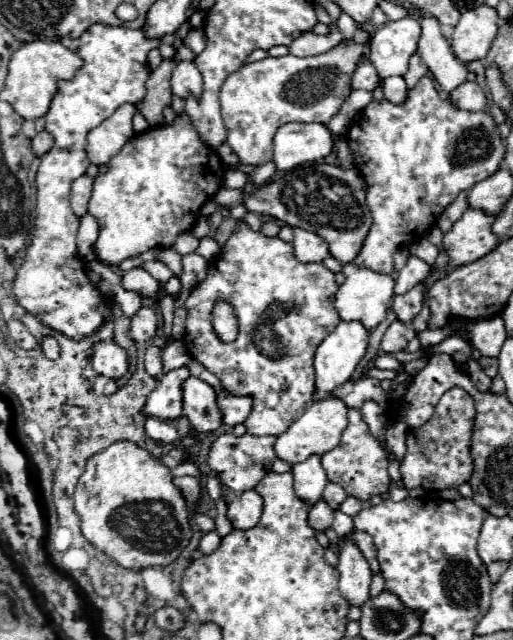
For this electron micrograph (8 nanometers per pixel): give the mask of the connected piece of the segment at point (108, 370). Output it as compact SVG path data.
M96 342L90 348L90 362L96 374L108 378L120 378L128 368L126 352L114 342Z

